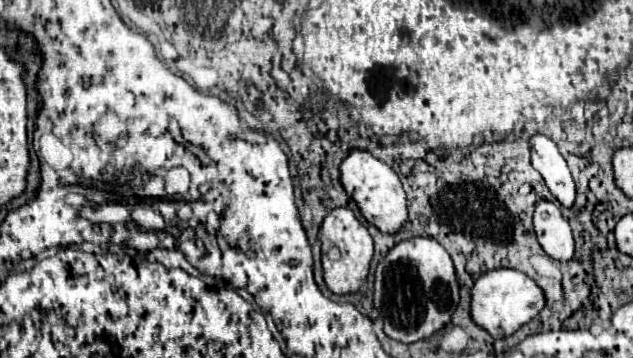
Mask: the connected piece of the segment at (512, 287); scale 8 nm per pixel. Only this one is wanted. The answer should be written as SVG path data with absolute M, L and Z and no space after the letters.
M493 269L483 273L479 281L475 281L475 289L471 291L471 315L475 323L491 333L491 337L501 339L513 335L521 325L529 323L539 311L545 307L543 289L525 273L517 269Z

